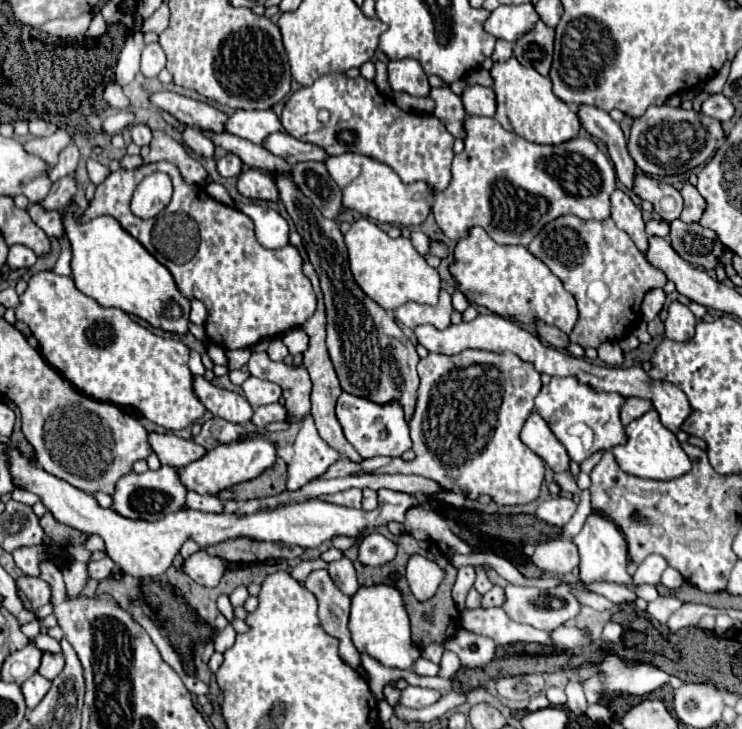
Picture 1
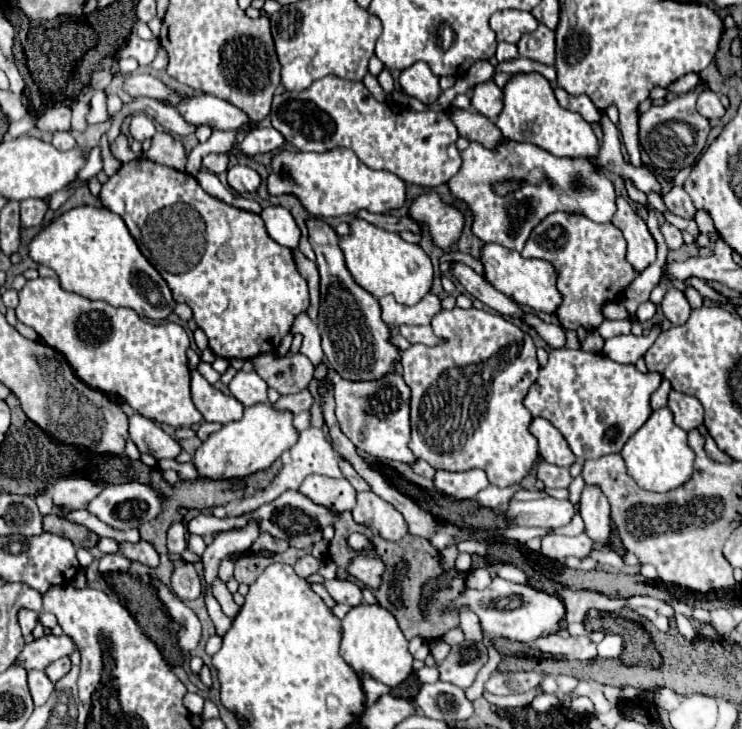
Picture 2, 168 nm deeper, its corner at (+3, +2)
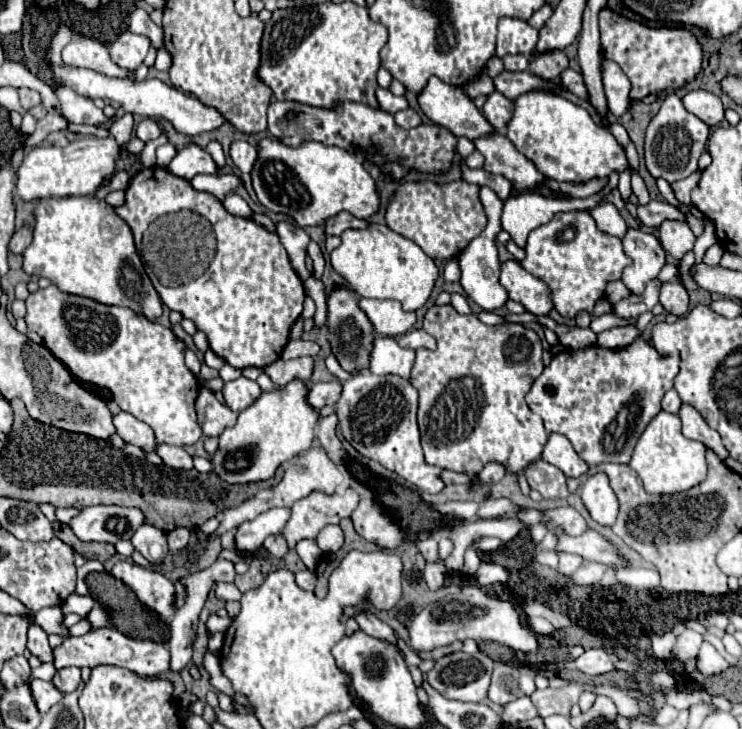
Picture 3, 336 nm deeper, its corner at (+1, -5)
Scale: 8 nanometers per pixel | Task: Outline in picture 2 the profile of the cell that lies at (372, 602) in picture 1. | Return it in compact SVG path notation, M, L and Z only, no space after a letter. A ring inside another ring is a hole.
M361 604L359 608L351 608L349 614L343 618L343 628L341 628L341 646L339 652L343 660L357 672L357 674L367 674L373 680L393 688L403 684L409 674L411 674L411 664L413 656L407 650L407 640L403 632L397 626L397 620L381 608L379 604L369 606Z

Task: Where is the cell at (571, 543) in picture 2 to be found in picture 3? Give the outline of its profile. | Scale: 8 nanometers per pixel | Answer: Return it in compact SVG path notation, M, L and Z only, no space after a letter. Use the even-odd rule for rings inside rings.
M591 529L579 537L569 537L569 535L559 537L559 543L553 551L555 553L559 553L559 551L575 553L575 555L581 555L585 561L599 561L599 563L617 565L617 567L625 565L625 561L619 557L615 545L611 545L601 533L591 531Z

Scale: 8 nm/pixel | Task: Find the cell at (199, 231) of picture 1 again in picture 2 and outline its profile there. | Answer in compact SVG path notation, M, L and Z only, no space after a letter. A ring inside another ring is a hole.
M137 158L123 164L117 174L103 184L99 198L107 210L125 220L141 254L167 282L173 300L185 302L193 310L193 318L207 334L209 348L215 356L247 360L259 354L277 352L279 342L289 334L295 316L309 308L307 282L297 272L291 250L271 240L259 214L233 208L209 196L191 174L155 164L147 158Z

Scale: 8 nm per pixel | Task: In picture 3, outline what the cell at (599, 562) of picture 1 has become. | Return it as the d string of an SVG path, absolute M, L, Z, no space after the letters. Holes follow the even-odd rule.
M597 473L593 477L589 477L583 485L581 485L581 499L583 505L587 507L589 515L593 517L593 521L597 521L599 525L607 525L611 527L617 519L617 497L613 493L613 489L609 487L607 475Z

